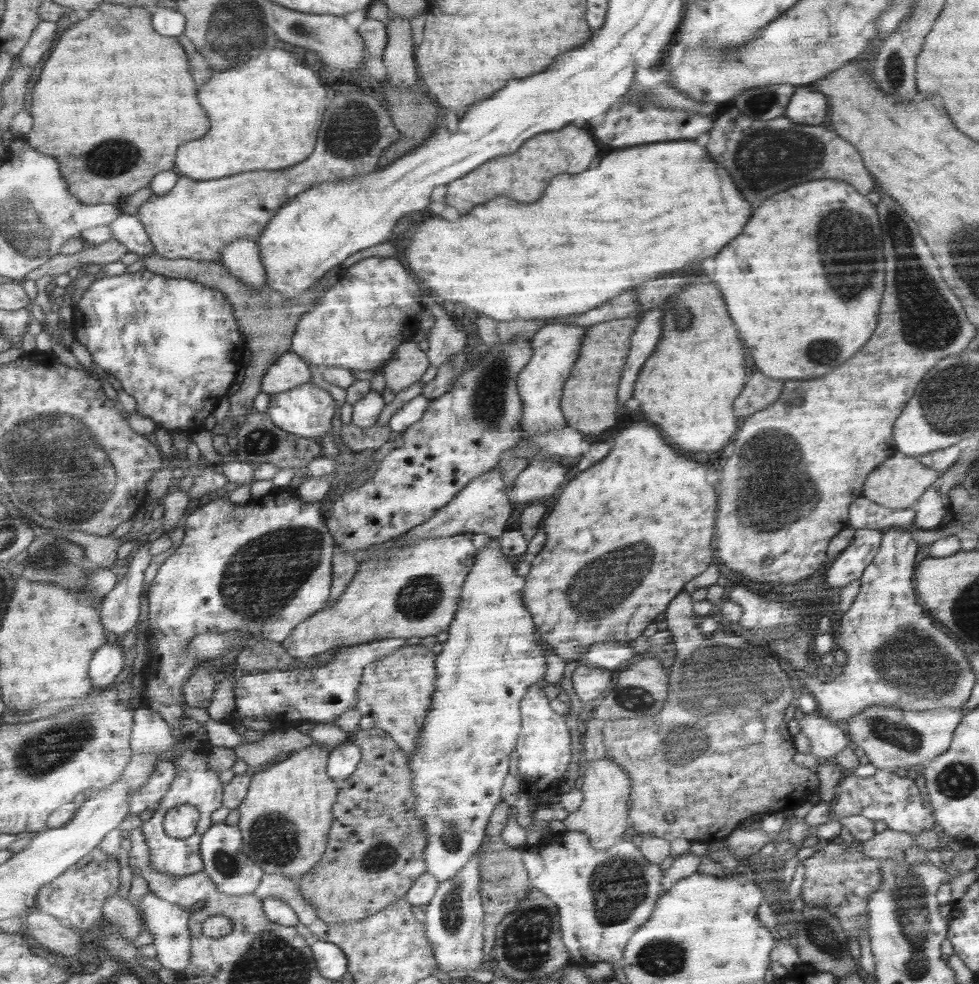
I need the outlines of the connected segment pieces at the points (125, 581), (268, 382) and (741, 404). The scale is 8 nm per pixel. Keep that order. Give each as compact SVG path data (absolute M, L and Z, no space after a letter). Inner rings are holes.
M145 542L141 546L129 565L130 570L99 609L106 632L118 635L120 643L132 629L139 626L141 620L146 570L154 558L152 543Z
M291 350L286 351L271 364L261 380L261 392L285 393L310 380L310 369L305 360Z
M754 372L750 376L750 386L742 390L742 398L734 402L734 410L738 410L740 416L748 417L754 412L760 412L768 408L782 392L782 380L770 380L762 372Z

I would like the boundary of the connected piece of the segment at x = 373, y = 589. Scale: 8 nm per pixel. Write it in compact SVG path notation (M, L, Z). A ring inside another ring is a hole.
M460 533L424 539L393 553L390 553L390 544L374 547L376 550L357 566L354 578L338 597L337 603L304 620L304 623L290 633L286 641L280 643L289 656L298 659L302 664L311 664L313 657L328 650L336 651L336 649L380 641L384 638L426 638L449 630L460 608L461 589L477 558L477 547L472 546L470 538Z

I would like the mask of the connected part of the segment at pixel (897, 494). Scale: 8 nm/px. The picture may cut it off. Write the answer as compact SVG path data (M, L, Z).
M898 451L870 473L865 497L888 508L910 508L939 475L939 471L923 464L919 456L911 457Z

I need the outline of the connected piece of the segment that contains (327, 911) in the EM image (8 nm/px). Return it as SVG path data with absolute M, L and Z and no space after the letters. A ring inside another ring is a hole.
M376 727L358 729L351 734L351 738L361 747L362 761L357 770L342 781L332 808L333 821L324 856L298 879L302 896L313 905L317 917L327 926L368 918L401 901L428 868L424 850L429 838L423 830L425 826L421 816L417 816L413 809L415 794L408 755L391 735Z

